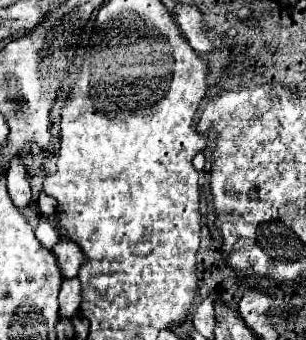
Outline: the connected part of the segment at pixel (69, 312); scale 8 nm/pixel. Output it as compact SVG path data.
M64 279L62 289L60 289L60 317L72 319L80 309L80 301L82 301L80 281L78 279Z

